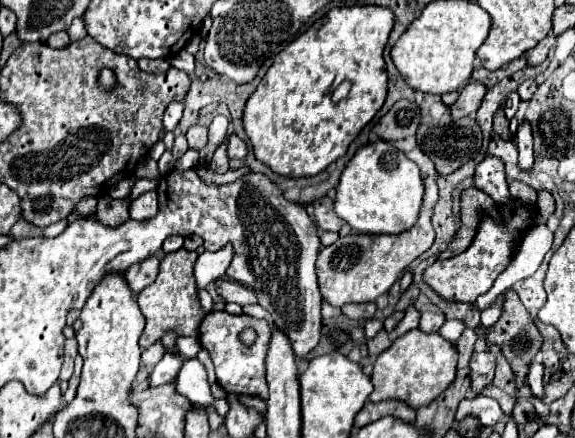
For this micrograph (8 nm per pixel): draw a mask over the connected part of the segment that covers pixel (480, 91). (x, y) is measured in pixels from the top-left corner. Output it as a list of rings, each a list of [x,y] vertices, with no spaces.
[[[469,80],[467,86],[459,92],[459,100],[451,106],[451,116],[459,120],[463,116],[477,112],[485,94],[487,94],[487,88],[483,88],[483,84],[479,84],[477,80]]]

